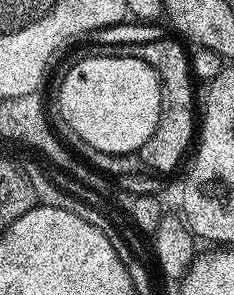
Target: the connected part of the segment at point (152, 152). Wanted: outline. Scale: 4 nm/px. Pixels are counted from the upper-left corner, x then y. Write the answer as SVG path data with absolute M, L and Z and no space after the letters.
M160 37L157 41L140 39L137 40L138 49L124 49L124 53L136 53L134 59L142 59L142 63L146 63L160 76L158 127L154 127L154 135L150 135L150 139L146 139L146 143L142 143L138 150L141 166L145 170L153 169L156 173L174 172L180 160L189 156L198 133L198 97L196 101L196 93L192 90L194 78L190 53L187 48L183 49L185 46L179 40L176 41L168 37Z

